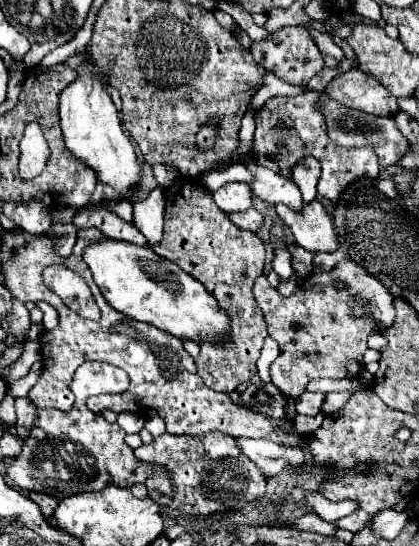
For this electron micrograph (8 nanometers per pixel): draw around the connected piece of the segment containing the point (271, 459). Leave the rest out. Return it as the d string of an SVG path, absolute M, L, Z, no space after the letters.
M239 439L239 449L271 479L285 467L299 467L303 463L303 451L299 447L285 447L271 439Z

